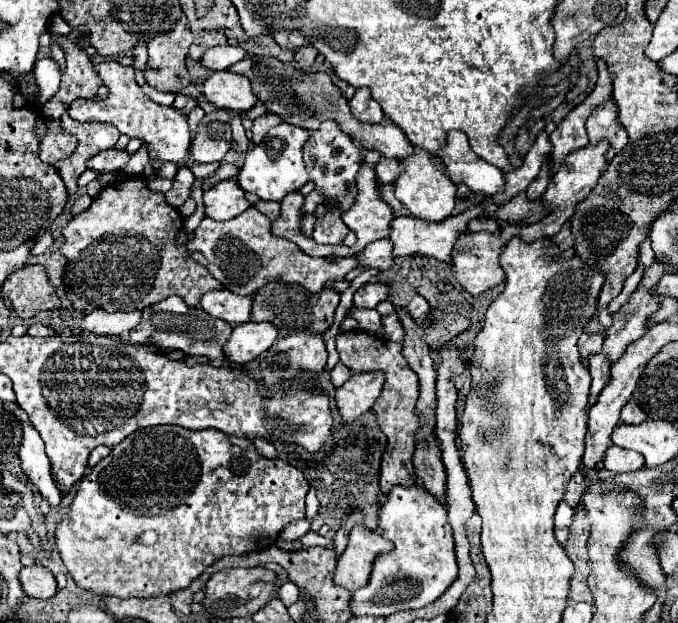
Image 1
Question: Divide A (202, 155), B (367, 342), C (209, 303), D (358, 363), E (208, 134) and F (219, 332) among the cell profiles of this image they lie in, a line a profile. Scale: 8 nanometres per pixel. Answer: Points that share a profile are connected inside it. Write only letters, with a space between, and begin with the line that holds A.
A E
B D
C
F

